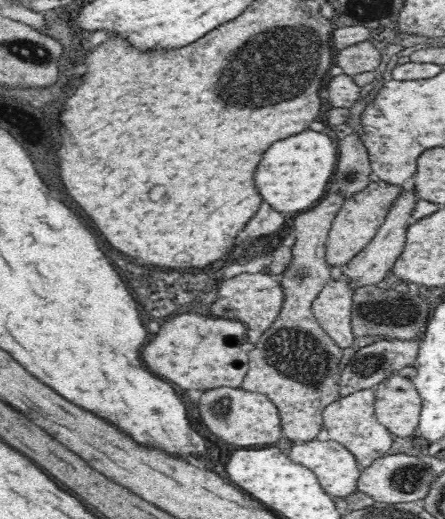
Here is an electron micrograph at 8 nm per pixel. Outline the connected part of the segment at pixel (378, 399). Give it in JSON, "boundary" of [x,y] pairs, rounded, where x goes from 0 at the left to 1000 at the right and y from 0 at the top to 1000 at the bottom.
{"boundary":[[[883,719],[847,740],[838,753],[849,811],[892,840],[937,838],[948,771],[928,734]]]}

